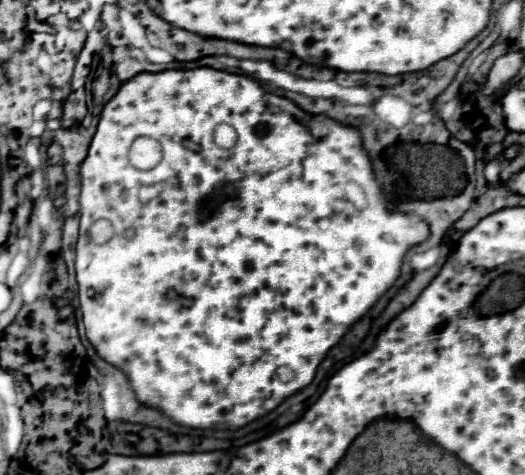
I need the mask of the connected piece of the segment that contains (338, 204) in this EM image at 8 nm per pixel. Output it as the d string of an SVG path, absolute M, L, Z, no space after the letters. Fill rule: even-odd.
M200 66L200 68L192 68L192 70L140 72L140 74L136 74L134 78L122 82L120 88L118 88L118 92L104 104L102 114L100 114L100 122L98 122L98 128L96 128L96 134L94 134L92 144L90 144L90 148L88 148L88 156L86 156L84 162L80 164L80 178L82 178L82 190L80 190L80 226L82 226L82 228L80 228L80 238L78 238L78 244L76 244L76 282L78 282L78 300L80 300L80 310L82 310L82 322L84 322L84 326L86 326L86 338L88 338L90 344L96 348L96 354L98 354L102 360L106 360L108 364L112 364L114 368L118 368L118 370L122 370L122 372L126 374L126 378L128 378L128 382L130 382L130 386L132 386L132 390L134 390L134 394L136 394L136 398L138 398L138 402L142 402L144 406L158 408L164 416L168 416L168 418L170 418L174 424L178 424L178 426L202 428L202 430L206 430L206 428L238 430L238 428L250 424L252 420L256 420L256 418L260 418L260 416L272 412L272 410L274 410L280 402L284 402L288 396L292 396L292 394L300 392L302 388L306 388L306 386L314 380L316 370L318 370L320 362L326 358L326 354L330 352L330 348L332 348L334 344L338 344L338 340L352 328L352 324L358 322L358 320L376 304L376 300L396 282L396 278L400 276L400 266L402 266L404 254L406 254L410 248L422 244L422 242L430 236L430 226L428 226L424 220L412 222L412 214L406 214L406 212L390 212L390 210L388 210L388 200L382 200L384 196L382 196L382 192L380 192L380 186L376 184L376 174L372 172L372 162L368 160L368 152L364 152L364 146L362 146L362 140L360 140L360 132L356 132L356 128L348 126L348 124L340 124L340 122L336 122L336 120L332 120L332 118L328 118L328 116L322 116L322 114L318 114L318 116L308 116L308 118L302 118L302 116L298 116L298 114L308 114L308 112L304 112L300 106L296 106L292 100L288 100L288 98L284 98L284 96L266 92L254 78L244 76L244 74L228 74L228 72L224 72L224 70L214 70L214 68L208 68L208 66ZM218 124L230 124L230 126L236 130L236 134L238 134L236 144L234 144L232 148L228 148L228 150L214 144L214 128L216 128ZM138 136L156 138L156 140L162 144L162 152L164 152L164 158L160 160L160 164L154 166L152 170L146 170L146 172L136 170L136 168L130 166L130 162L128 162L128 148L130 148L130 144L132 144ZM348 182L350 182L350 184L354 182L354 188L358 188L358 196L354 196L354 198L358 198L358 202L356 202L356 200L350 200L350 198L346 196ZM146 184L148 184L148 186L150 186L150 184L160 184L162 190L160 190L160 194L158 194L156 198L152 198L152 200L146 202L146 206L144 206L144 204L140 202L138 192L140 192L140 188L146 186ZM100 218L110 220L112 226L114 226L114 236L110 238L110 242L106 242L106 244L92 244L92 242L82 244L82 230L88 230L88 228L90 228L96 220L100 220ZM280 370L288 370L288 374L290 374L290 370L292 370L290 378L288 378L288 380L282 380L280 374L278 374Z

